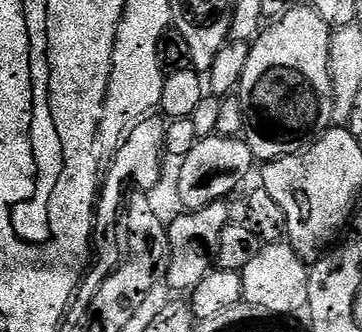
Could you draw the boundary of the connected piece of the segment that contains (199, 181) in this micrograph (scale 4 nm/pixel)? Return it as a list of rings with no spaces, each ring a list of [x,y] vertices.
[[[217,134],[199,139],[198,145],[181,157],[180,164],[182,169],[178,172],[178,200],[186,210],[203,208],[217,200],[226,200],[230,195],[233,197],[238,191],[238,185],[256,167],[254,155],[245,139]]]

